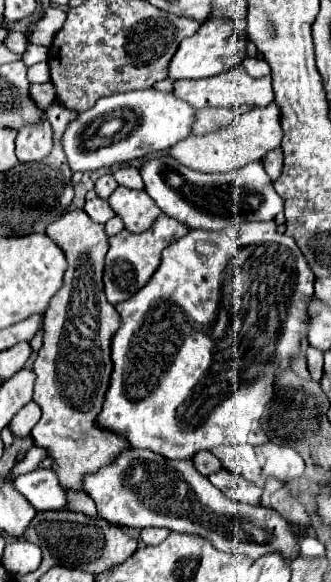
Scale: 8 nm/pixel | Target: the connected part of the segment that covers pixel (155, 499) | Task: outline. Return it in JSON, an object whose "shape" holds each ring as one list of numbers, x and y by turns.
{"shape":[[125,449,111,465,83,475,83,489,95,501,99,515,109,523,133,529,169,527,171,531,199,533,209,537,219,551,247,553,253,559,271,551,281,551,291,559,299,549,293,533,301,529,291,525,275,509,235,503,213,487,191,461,171,461,149,449]]}

